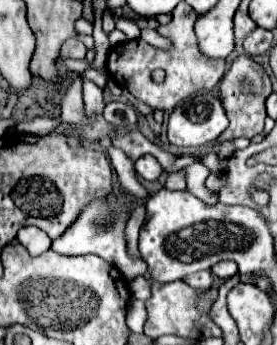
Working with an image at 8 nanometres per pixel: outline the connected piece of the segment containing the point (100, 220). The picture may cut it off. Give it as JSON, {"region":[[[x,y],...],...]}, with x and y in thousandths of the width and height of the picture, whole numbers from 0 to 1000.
{"region":[[[437,559],[437,565],[415,565],[415,583],[430,588],[430,612],[415,612],[415,600],[401,600],[401,583],[386,571],[329,583],[292,612],[285,635],[271,635],[271,646],[213,693],[199,693],[184,722],[220,733],[220,739],[321,739],[321,733],[343,733],[343,739],[372,745],[386,762],[401,762],[408,774],[422,774],[444,797],[458,797],[466,814],[480,814],[487,803],[523,797],[531,762],[516,751],[487,751],[458,733],[451,652],[458,652],[458,635],[473,623],[473,571]]]}

